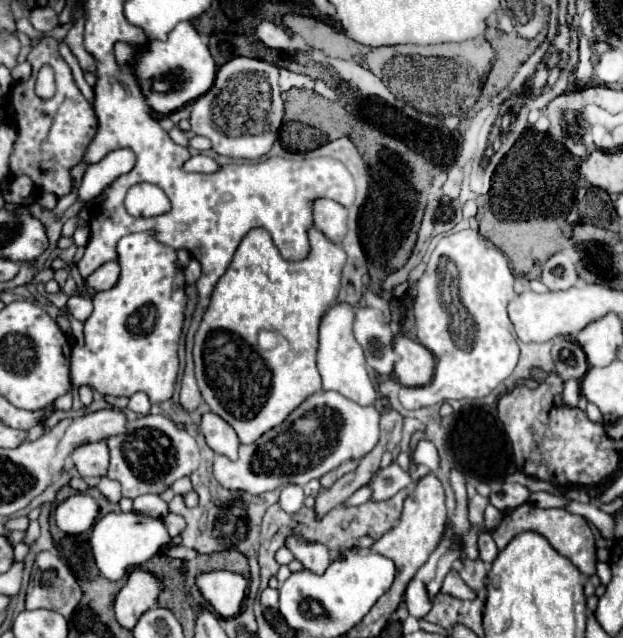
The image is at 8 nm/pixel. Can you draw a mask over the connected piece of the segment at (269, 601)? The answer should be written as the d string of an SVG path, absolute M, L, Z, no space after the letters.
M265 588L263 592L261 592L261 606L265 606L265 608L275 608L277 606L277 600L279 600L279 592L277 590L273 590L273 588Z

